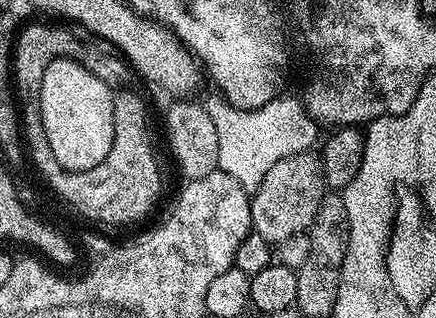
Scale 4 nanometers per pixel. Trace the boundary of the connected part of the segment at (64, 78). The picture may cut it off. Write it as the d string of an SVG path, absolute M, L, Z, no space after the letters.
M50 59L41 86L41 120L50 142L51 153L62 169L92 169L103 161L115 144L112 137L112 109L115 91L99 81L83 65L73 59Z

